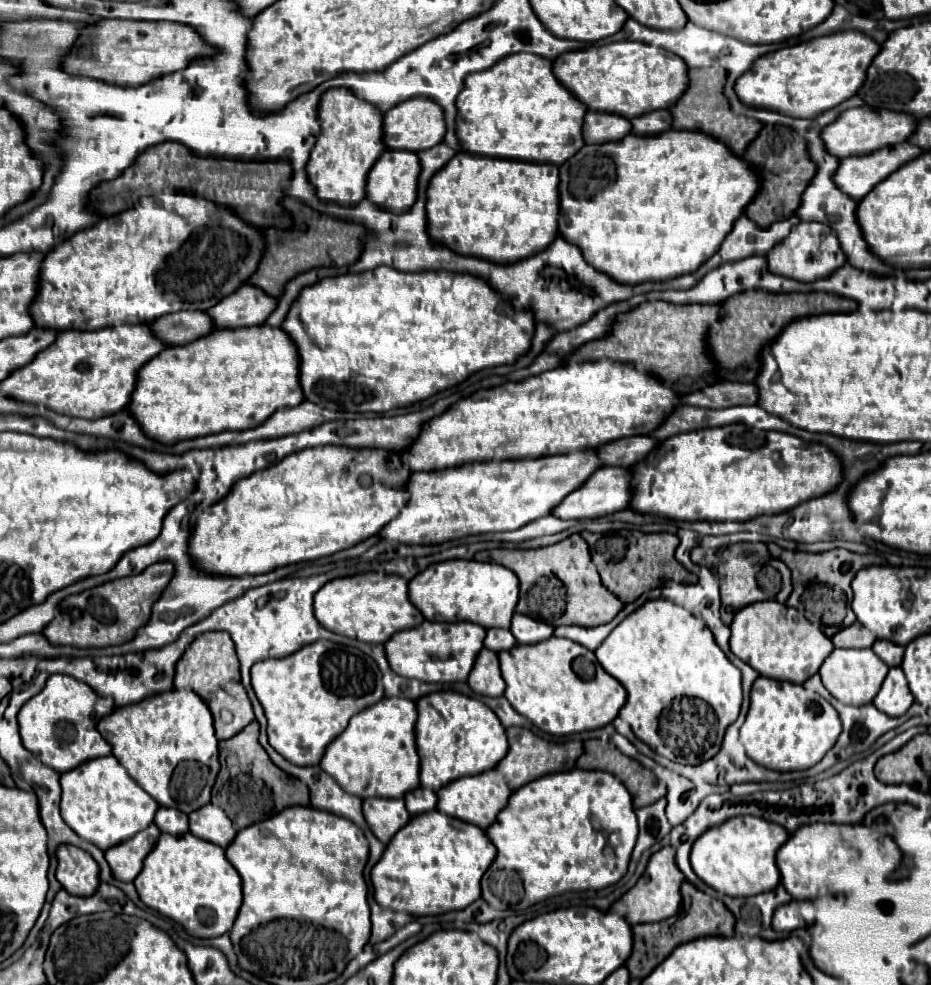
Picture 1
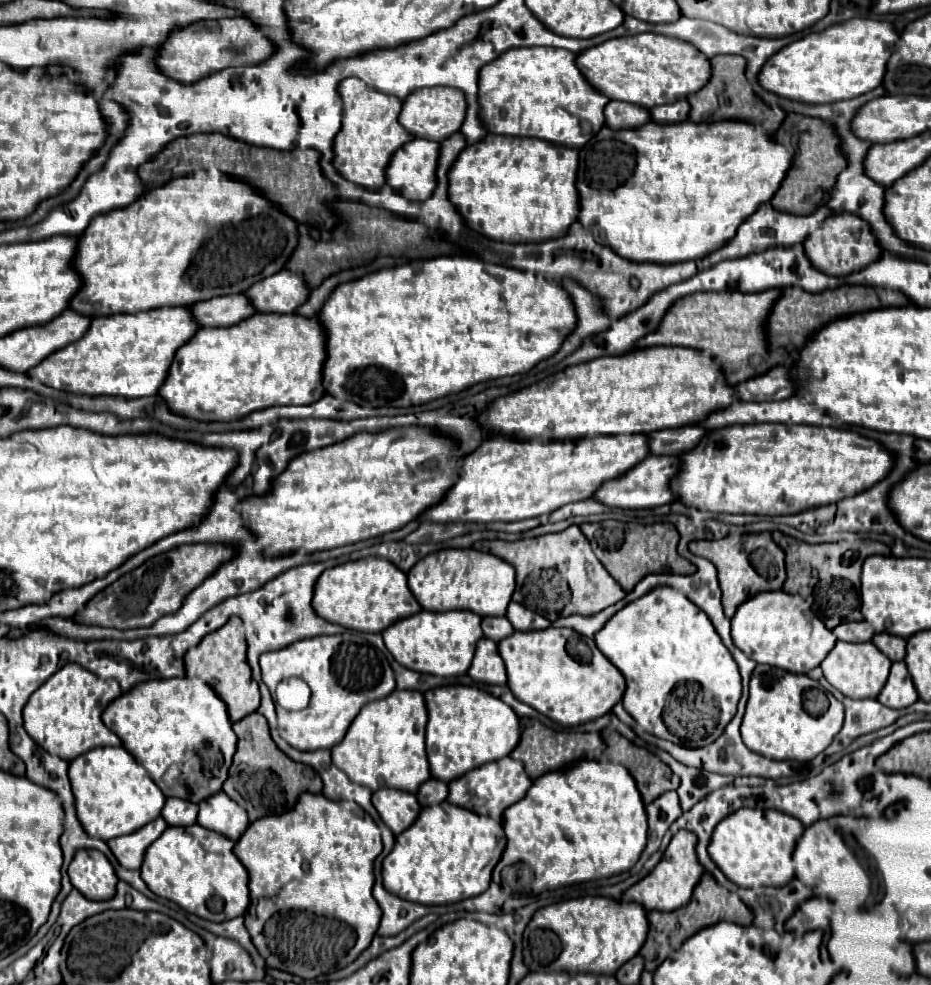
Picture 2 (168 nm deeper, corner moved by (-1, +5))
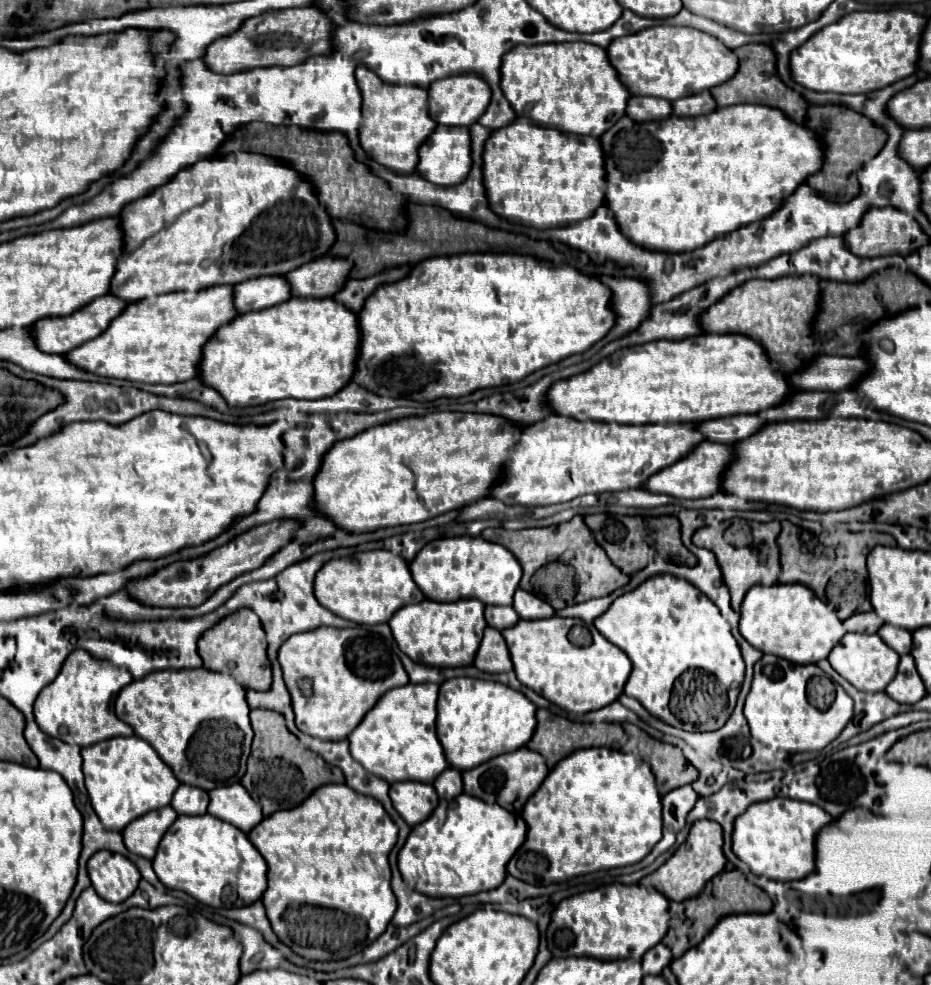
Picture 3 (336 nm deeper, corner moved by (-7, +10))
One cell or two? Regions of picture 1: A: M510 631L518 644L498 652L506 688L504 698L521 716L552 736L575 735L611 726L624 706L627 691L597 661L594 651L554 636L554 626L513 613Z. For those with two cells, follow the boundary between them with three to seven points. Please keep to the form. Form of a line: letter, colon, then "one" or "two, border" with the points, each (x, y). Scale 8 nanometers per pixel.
A: two, border (553, 636), (551, 635), (542, 641), (531, 644), (518, 643)

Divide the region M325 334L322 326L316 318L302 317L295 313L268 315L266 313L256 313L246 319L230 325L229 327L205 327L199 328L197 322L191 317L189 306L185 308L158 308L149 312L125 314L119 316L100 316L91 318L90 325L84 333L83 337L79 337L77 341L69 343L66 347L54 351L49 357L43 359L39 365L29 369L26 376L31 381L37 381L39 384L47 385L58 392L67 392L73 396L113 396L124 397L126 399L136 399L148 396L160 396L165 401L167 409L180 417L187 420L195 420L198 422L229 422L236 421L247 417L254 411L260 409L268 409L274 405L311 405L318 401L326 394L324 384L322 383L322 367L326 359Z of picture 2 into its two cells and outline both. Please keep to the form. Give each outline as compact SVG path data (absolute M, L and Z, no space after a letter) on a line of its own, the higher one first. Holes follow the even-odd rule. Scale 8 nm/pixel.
M189 306L94 317L83 337L54 351L29 369L26 376L31 381L73 396L113 396L130 400L157 396L174 354L198 332L198 328Z
M253 311L250 317L229 327L198 328L198 332L174 354L157 396L165 401L171 413L207 423L236 421L274 405L311 405L326 394L322 383L325 347L325 334L316 318Z

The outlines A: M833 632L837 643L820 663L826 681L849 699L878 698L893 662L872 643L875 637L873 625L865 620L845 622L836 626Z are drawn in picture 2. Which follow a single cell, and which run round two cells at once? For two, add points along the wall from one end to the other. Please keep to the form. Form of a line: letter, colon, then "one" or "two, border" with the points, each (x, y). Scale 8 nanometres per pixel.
A: two, border (837, 640), (854, 641), (871, 641)

